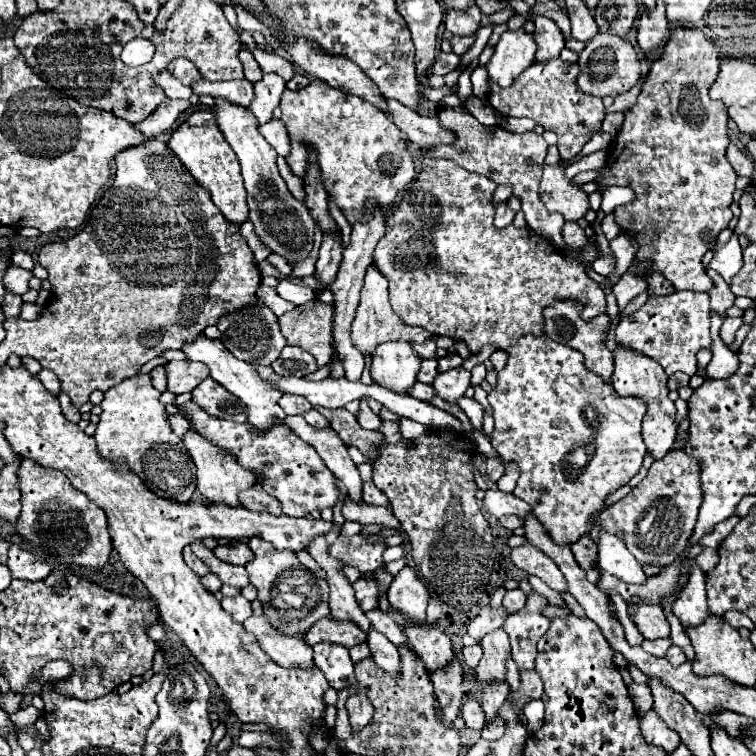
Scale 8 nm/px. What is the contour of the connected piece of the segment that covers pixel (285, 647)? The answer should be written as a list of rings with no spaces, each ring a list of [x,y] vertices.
[[[250,616],[244,622],[244,630],[252,632],[264,652],[280,666],[300,666],[300,668],[310,668],[314,666],[312,660],[312,646],[304,642],[304,634],[294,634],[288,636],[280,630],[276,630],[264,616]]]

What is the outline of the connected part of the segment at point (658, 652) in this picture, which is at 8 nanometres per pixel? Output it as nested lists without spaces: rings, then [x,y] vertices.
[[[662,638],[662,640],[644,640],[642,642],[642,648],[652,654],[652,656],[666,656],[668,648],[672,646],[672,640],[670,638]]]

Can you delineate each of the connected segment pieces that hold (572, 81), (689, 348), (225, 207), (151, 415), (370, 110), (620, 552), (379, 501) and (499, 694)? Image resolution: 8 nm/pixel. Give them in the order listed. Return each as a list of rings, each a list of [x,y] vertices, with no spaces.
[[[552,58],[546,62],[534,62],[508,88],[500,88],[494,80],[488,78],[488,86],[490,86],[488,104],[502,116],[532,118],[536,124],[554,132],[558,136],[560,158],[568,162],[576,154],[582,152],[582,146],[596,132],[600,132],[600,124],[606,114],[602,98],[594,98],[578,90],[576,86],[578,74],[580,74],[578,62],[564,62],[560,58]]]
[[[674,292],[668,296],[650,296],[644,306],[640,306],[630,316],[624,316],[616,328],[616,344],[634,348],[636,352],[642,352],[650,358],[654,358],[666,374],[684,372],[688,376],[696,374],[696,354],[702,348],[712,348],[712,336],[710,336],[710,300],[706,292]]]
[[[196,110],[184,124],[180,124],[172,138],[168,140],[170,150],[184,162],[188,172],[212,194],[214,204],[222,210],[226,220],[242,224],[248,220],[248,206],[246,206],[246,190],[242,184],[240,164],[236,154],[228,144],[224,144],[224,136],[220,136],[220,128],[216,128],[216,116],[210,110]]]
[[[136,374],[104,392],[102,414],[96,428],[98,452],[116,462],[124,458],[144,484],[158,496],[188,502],[196,490],[196,466],[168,422],[166,406],[160,404],[160,392],[152,386],[150,374]]]
[[[312,80],[302,90],[284,90],[280,108],[280,120],[286,124],[292,140],[292,152],[286,158],[288,166],[296,176],[304,176],[308,168],[306,146],[312,146],[318,152],[324,188],[342,208],[350,224],[368,220],[364,214],[366,198],[374,198],[388,210],[398,192],[412,184],[416,168],[406,148],[406,140],[402,140],[398,126],[366,100],[330,88],[324,80]]]
[[[600,532],[598,566],[600,566],[600,570],[612,572],[612,576],[616,576],[628,584],[644,584],[644,580],[646,580],[646,574],[640,568],[638,560],[628,552],[624,542],[614,534]]]
[[[364,482],[362,484],[362,500],[366,504],[374,504],[374,506],[388,506],[388,498],[384,496],[384,492],[380,492],[374,482]]]
[[[488,684],[482,688],[482,710],[486,718],[494,718],[510,694],[508,684]]]

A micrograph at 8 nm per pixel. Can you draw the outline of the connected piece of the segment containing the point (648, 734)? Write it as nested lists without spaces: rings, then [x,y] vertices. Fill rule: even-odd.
[[[648,710],[646,714],[642,714],[640,724],[642,724],[642,736],[648,744],[660,746],[668,754],[674,748],[678,748],[680,736],[672,728],[668,728],[668,724],[664,724],[664,720],[660,720],[660,716],[656,716],[654,710]]]

